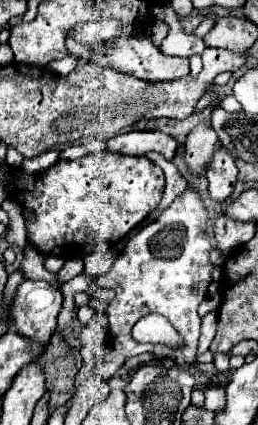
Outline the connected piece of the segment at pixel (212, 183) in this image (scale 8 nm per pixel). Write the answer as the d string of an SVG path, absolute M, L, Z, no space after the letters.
M217 150L211 156L209 168L207 168L207 180L209 180L209 196L215 202L221 202L221 204L227 202L237 182L237 166L235 166L235 160L225 150Z

